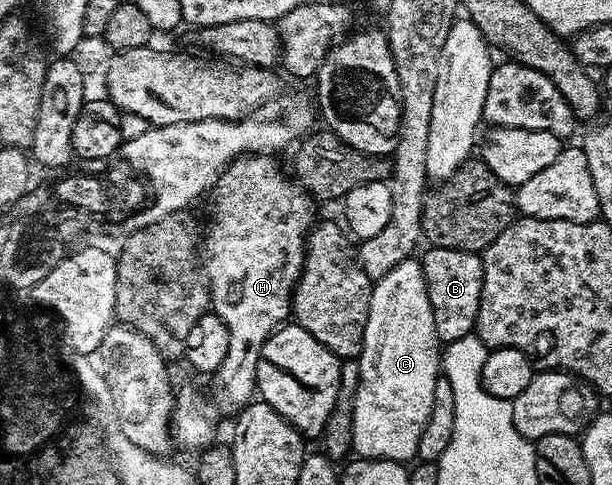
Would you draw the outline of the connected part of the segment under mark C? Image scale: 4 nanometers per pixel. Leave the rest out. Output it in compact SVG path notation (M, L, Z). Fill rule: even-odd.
M416 257L395 264L387 276L373 282L373 295L363 336L363 348L359 355L359 388L353 397L352 453L359 458L386 458L392 462L409 464L417 458L419 436L431 416L431 404L435 400L435 384L442 373L441 355L443 343L437 336L435 316L431 300L427 296L425 277Z

